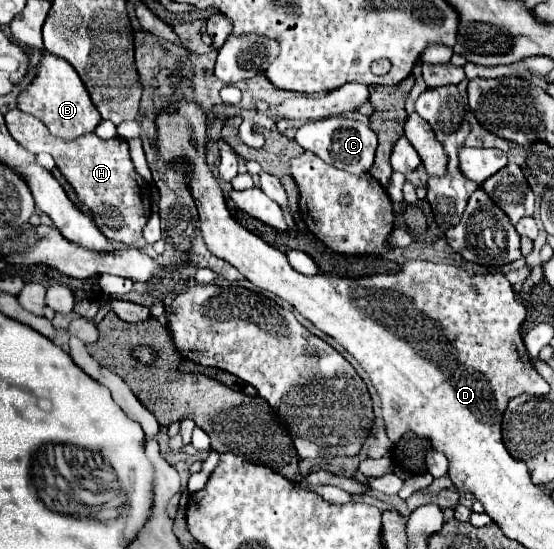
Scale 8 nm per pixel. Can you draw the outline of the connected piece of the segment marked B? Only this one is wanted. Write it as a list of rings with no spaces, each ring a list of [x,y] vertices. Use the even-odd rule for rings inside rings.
[[[44,51],[40,67],[38,67],[38,77],[32,81],[32,85],[20,93],[18,97],[18,109],[38,117],[52,135],[60,139],[78,139],[86,133],[92,133],[102,117],[98,115],[98,109],[92,105],[92,99],[84,87],[84,83],[78,79],[78,73],[74,67],[70,67],[66,61],[60,57],[54,57]]]

